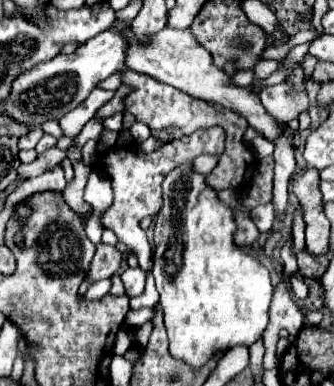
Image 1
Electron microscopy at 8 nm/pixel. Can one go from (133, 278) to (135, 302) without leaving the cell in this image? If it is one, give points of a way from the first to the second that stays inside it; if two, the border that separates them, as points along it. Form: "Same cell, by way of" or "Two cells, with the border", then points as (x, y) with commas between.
Two cells, with the border (129, 298), (137, 297), (138, 295), (141, 295), (144, 292), (147, 279), (147, 272)

